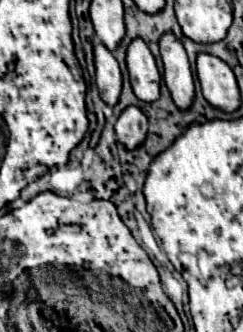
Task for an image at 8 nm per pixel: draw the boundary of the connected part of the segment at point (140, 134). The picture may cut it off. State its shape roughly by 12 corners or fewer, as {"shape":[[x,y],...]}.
{"shape":[[126,106],[116,120],[116,138],[136,148],[146,138],[148,118]]}

